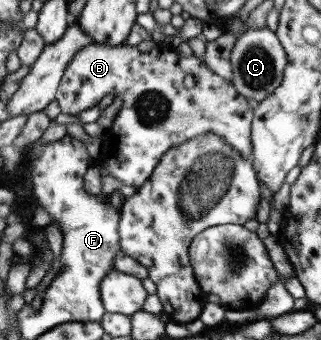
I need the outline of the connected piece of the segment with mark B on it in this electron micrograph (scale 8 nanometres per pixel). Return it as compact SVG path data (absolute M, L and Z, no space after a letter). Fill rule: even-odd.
M90 44L84 45L64 68L58 84L55 100L60 108L60 118L64 115L78 115L82 110L88 109L105 95L111 94L113 97L120 96L122 105L120 111L116 113L116 143L118 147L112 149L112 155L104 164L108 176L121 181L128 187L142 186L152 174L156 163L160 157L174 145L180 145L188 139L212 131L216 133L226 145L230 145L242 159L248 159L251 153L250 125L252 121L253 109L249 108L245 97L240 95L230 82L223 77L218 77L210 71L196 57L180 57L172 51L158 51L151 49L141 53L136 47L126 44L122 46L109 47L106 45ZM192 77L193 87L188 87Z

